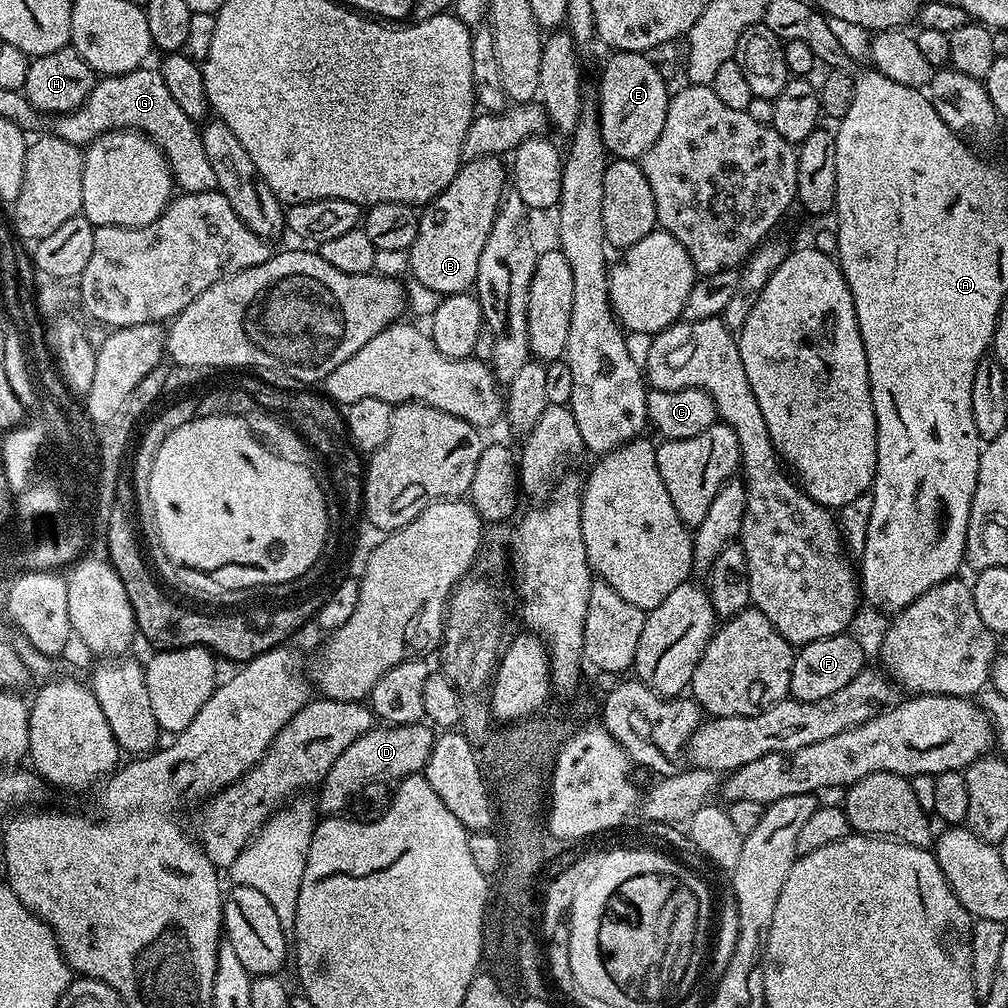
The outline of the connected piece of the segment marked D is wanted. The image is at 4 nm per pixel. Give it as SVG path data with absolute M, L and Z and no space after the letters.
M424 722L374 726L369 732L362 734L362 738L350 742L350 746L342 750L342 754L338 754L338 762L330 766L330 770L320 781L319 811L321 808L324 814L343 813L345 811L343 808L363 790L364 784L372 784L375 780L399 782L405 776L423 773L426 762L430 758L433 739L433 729Z

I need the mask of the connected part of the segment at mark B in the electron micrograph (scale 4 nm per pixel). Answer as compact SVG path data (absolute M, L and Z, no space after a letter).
M499 155L479 156L477 160L461 163L458 174L446 190L442 190L419 213L418 238L414 238L410 249L412 256L412 277L415 283L440 293L441 297L456 292L468 292L475 285L478 274L478 258L482 258L482 246L490 238L490 226L498 210L498 202L506 187L506 164Z

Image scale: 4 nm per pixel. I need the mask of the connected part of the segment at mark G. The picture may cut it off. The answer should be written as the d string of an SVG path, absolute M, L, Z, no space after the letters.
M141 66L126 74L97 79L80 108L51 117L51 135L77 146L87 146L107 132L139 130L164 153L172 169L175 187L181 193L213 191L216 188L214 166L210 166L206 158L197 121L186 118L186 113L178 107L178 102L174 102L170 90L166 90L162 74L155 67L148 67Z

